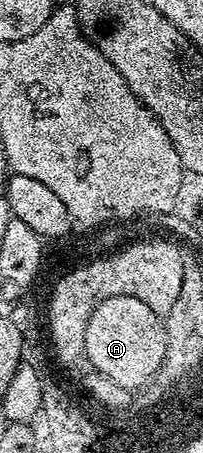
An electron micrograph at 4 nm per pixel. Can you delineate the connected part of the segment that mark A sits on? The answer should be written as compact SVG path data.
M117 296L96 306L88 322L85 359L99 377L122 388L141 390L157 375L165 360L167 333L163 317L153 312L140 298Z

